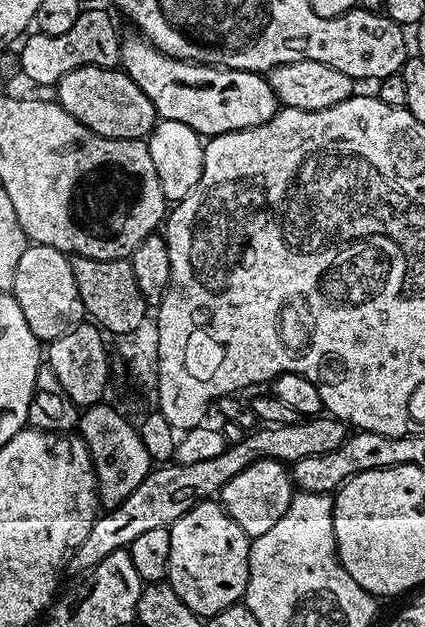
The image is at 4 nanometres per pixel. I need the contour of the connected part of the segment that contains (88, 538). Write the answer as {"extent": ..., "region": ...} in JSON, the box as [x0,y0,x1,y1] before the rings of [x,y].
{"extent":[69,416,349,575],"region":[[[307,416],[293,424],[284,426],[260,425],[250,431],[240,442],[232,441],[221,456],[213,456],[213,460],[201,460],[197,464],[159,464],[150,474],[121,500],[112,510],[100,513],[95,519],[93,528],[80,541],[77,552],[71,555],[69,570],[75,574],[86,575],[95,569],[109,552],[117,552],[130,547],[141,532],[149,532],[153,528],[170,528],[189,508],[214,499],[237,472],[249,468],[262,458],[272,458],[284,464],[293,464],[305,456],[321,456],[325,452],[333,452],[349,437],[346,422],[330,416]]]}

